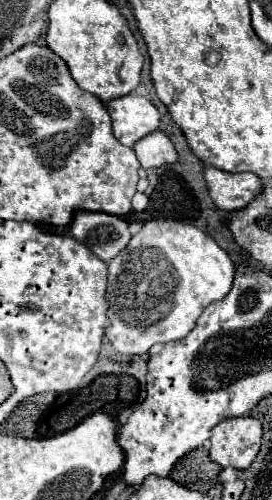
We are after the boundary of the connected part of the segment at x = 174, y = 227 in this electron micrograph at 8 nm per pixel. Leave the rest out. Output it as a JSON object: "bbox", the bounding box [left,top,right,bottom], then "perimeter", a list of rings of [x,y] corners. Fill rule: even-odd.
{"bbox":[105,219,235,355],"perimeter":[[[159,219],[155,223],[147,221],[143,229],[131,237],[129,245],[109,263],[109,285],[107,285],[107,301],[109,301],[109,319],[111,327],[105,337],[119,353],[127,355],[145,355],[157,343],[177,341],[189,335],[191,327],[195,327],[203,309],[223,299],[233,285],[235,267],[229,255],[201,229],[177,221]]]}

